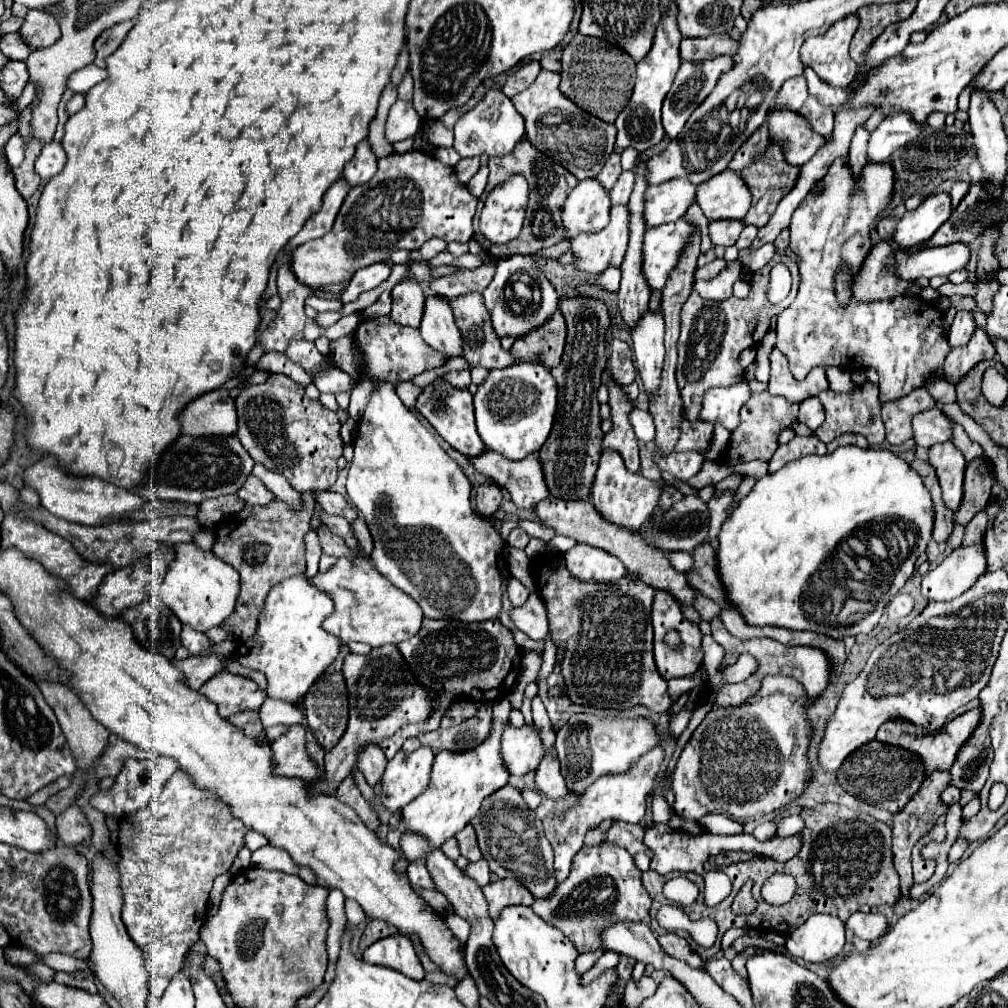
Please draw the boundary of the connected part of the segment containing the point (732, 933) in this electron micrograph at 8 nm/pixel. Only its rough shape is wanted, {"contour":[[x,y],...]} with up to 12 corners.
{"contour":[[730,928],[722,937],[725,950],[733,941],[745,935],[746,928]]}

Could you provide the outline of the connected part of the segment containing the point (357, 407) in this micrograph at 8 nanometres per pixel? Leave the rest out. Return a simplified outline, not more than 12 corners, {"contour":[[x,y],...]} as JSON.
{"contour":[[372,381],[352,389],[348,415],[360,419],[368,403]]}

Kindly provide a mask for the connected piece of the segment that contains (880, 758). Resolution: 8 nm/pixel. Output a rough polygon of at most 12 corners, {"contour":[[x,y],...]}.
{"contour":[[870,741],[838,771],[838,785],[890,813],[924,783],[922,761]]}

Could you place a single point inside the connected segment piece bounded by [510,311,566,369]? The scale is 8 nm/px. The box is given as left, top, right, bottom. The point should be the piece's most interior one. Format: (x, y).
(546, 344)

